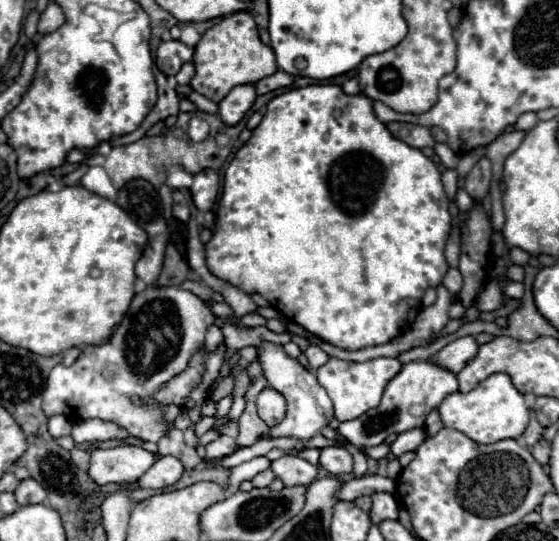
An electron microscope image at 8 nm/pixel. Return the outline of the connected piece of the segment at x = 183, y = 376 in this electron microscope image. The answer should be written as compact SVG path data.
M201 346L199 350L193 352L191 360L189 360L189 366L179 372L177 376L173 376L167 384L163 384L153 396L149 396L147 400L145 398L139 398L139 396L133 396L133 402L135 404L159 404L159 406L167 406L167 404L175 404L175 406L181 406L185 408L187 400L189 400L189 394L199 386L201 382L201 376L205 372L205 358L207 358L209 350L205 346Z

